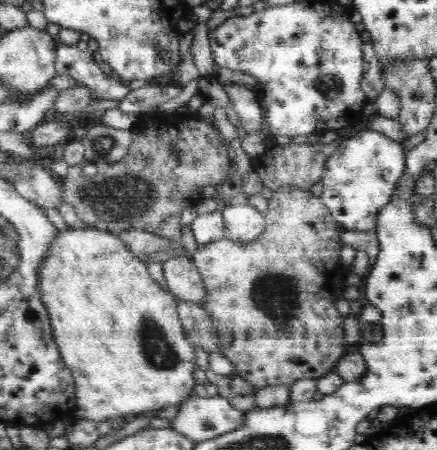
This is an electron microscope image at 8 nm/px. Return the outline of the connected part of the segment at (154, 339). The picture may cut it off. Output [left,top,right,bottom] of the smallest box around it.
[39,227,197,421]

